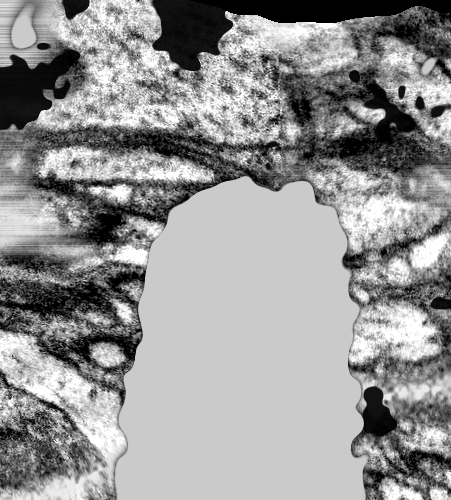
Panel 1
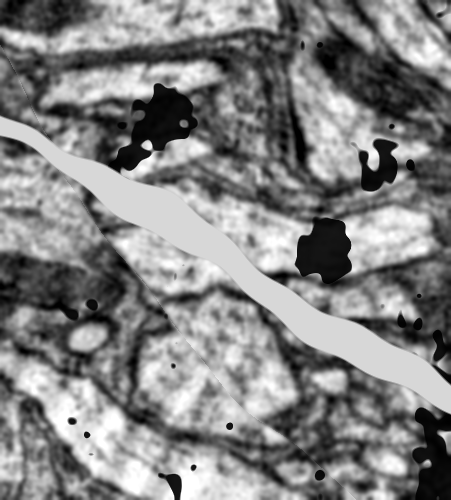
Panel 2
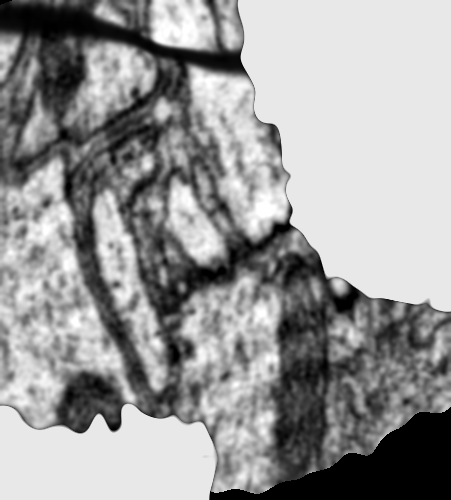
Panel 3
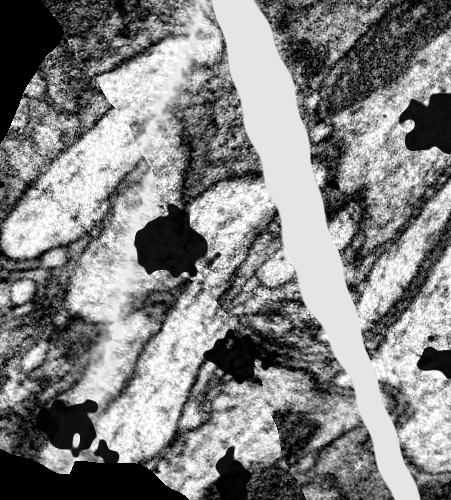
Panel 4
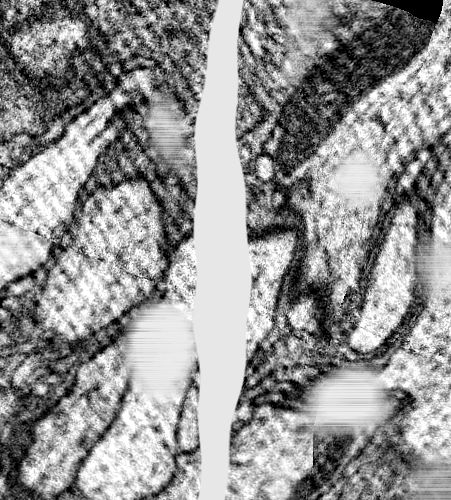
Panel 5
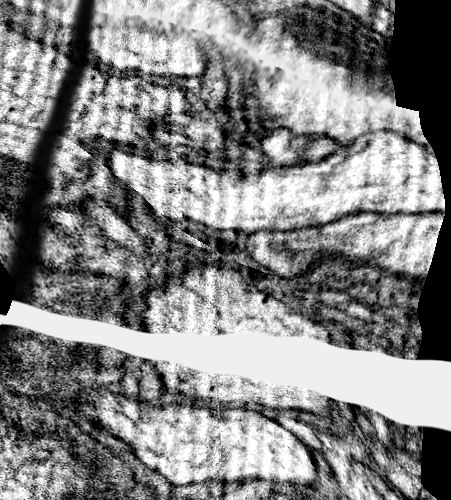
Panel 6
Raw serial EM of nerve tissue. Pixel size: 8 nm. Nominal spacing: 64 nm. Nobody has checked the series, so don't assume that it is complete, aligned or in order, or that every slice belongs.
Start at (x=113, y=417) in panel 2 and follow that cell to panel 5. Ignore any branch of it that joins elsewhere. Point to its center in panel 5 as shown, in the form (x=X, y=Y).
(x=39, y=202)

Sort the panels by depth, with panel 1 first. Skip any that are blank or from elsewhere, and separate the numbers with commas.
1, 2, 3, 4, 5, 6

